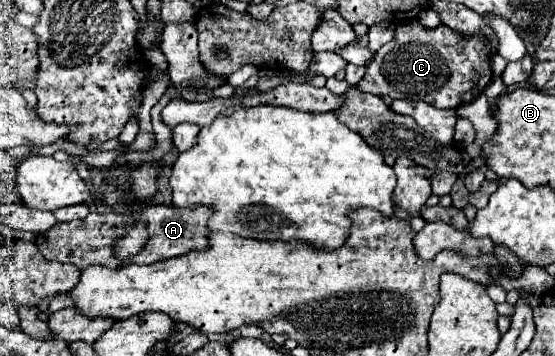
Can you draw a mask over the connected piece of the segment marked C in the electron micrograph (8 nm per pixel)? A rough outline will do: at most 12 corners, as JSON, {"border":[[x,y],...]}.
{"border":[[412,19],[358,89],[456,109],[490,81],[484,39]]}

